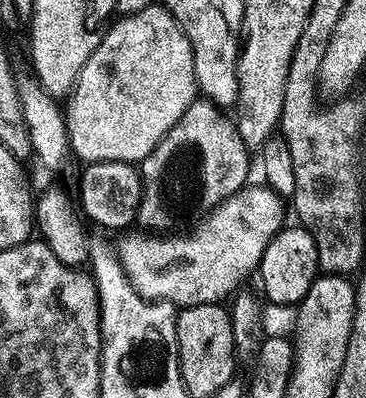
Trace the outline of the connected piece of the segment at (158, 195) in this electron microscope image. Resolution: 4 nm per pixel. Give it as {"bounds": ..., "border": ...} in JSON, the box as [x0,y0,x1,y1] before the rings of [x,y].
{"bounds":[136,98,251,230],"border":[[[195,98],[192,103],[188,106],[188,110],[184,110],[182,117],[174,123],[172,130],[168,130],[168,134],[160,141],[155,148],[149,152],[145,160],[141,161],[140,171],[142,174],[142,190],[140,193],[140,199],[138,202],[138,211],[136,213],[136,224],[137,227],[142,227],[142,230],[182,230],[185,224],[189,226],[197,225],[199,222],[206,219],[211,212],[214,211],[218,205],[225,202],[229,196],[235,196],[237,192],[242,191],[244,185],[247,183],[246,175],[250,172],[250,156],[251,153],[244,146],[244,142],[240,138],[237,127],[233,123],[230,124],[222,116],[223,113],[219,111],[215,105],[211,104],[204,98]]]}

